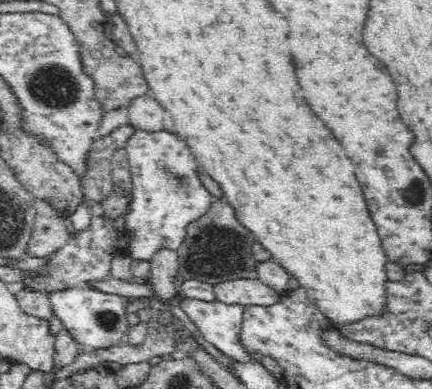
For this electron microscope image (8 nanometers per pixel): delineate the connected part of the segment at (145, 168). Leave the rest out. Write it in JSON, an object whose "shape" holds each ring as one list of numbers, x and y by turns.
{"shape":[[135,128,123,153,131,168,133,199,125,214,125,224,131,243,128,253,135,260,151,262,159,248,177,253,185,239,189,225,211,211,213,195,205,189,199,177,199,165,183,139,166,130,143,131]]}

